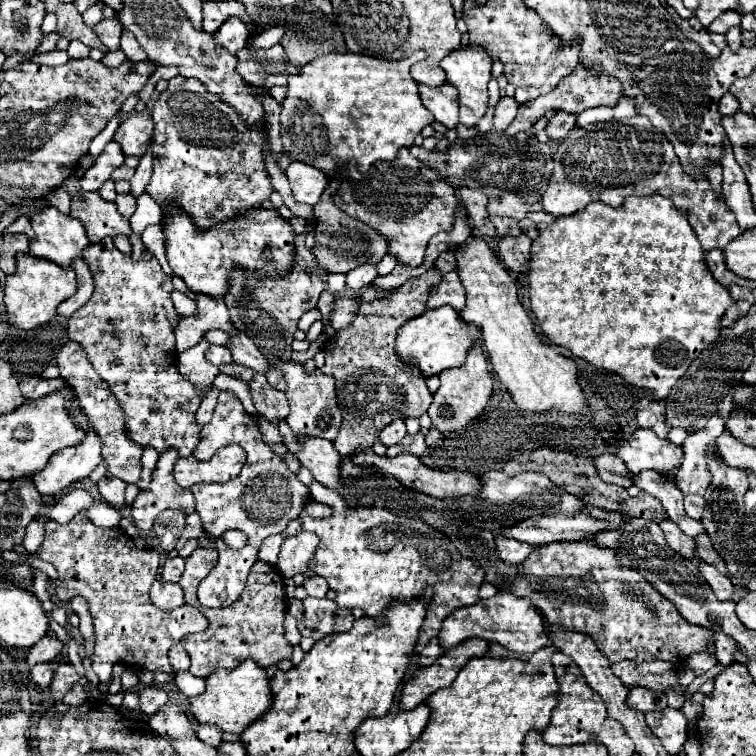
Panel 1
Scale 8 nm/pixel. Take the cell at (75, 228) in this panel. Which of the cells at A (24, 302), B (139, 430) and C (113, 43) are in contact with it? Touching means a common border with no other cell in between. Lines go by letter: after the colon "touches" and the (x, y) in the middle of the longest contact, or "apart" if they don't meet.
A: touches (48, 260)
B: touches (83, 249)
C: apart

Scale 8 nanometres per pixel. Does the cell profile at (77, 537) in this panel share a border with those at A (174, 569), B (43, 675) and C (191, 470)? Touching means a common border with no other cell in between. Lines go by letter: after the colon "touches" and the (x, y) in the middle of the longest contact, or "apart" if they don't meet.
A: touches (160, 568)
B: apart
C: apart

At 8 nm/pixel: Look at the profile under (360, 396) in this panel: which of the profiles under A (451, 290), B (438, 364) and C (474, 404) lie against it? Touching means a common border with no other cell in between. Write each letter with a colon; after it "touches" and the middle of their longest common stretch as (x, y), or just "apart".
A: touches (427, 298)
B: touches (395, 349)
C: touches (430, 404)

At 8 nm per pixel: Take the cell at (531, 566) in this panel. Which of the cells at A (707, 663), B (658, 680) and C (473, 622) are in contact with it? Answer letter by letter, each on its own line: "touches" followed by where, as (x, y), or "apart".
A: touches (692, 655)
B: touches (646, 661)
C: touches (527, 598)

